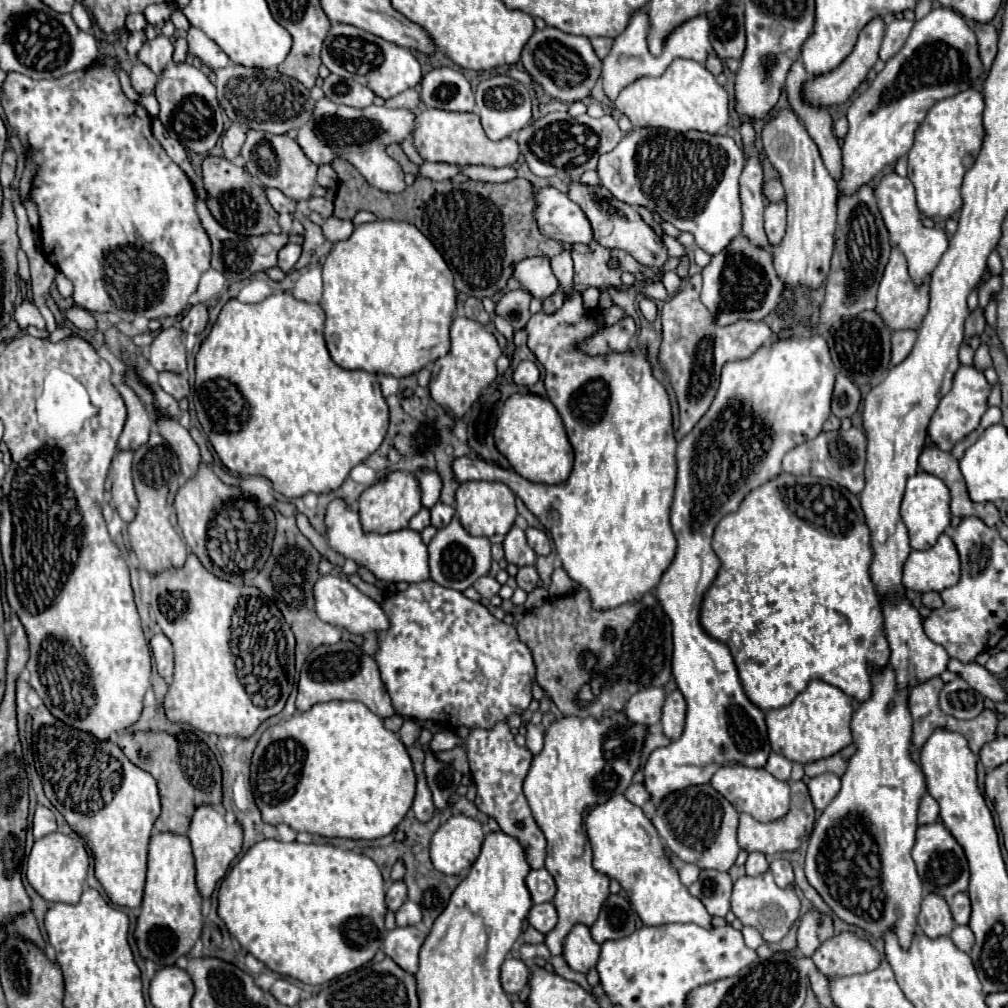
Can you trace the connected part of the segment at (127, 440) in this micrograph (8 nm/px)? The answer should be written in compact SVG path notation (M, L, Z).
M126 383L116 385L116 389L120 391L120 395L122 395L124 403L126 403L126 409L128 409L128 419L126 419L124 431L122 431L120 441L118 441L118 449L132 449L134 451L140 445L148 443L152 417L146 411L140 397Z

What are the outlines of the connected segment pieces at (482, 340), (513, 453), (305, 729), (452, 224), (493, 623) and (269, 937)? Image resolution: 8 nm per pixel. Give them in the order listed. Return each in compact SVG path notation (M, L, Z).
M456 317L450 329L452 347L448 355L440 357L434 363L432 379L430 379L430 395L432 399L446 409L454 421L460 421L472 407L472 403L480 397L480 391L488 387L496 379L496 359L500 357L498 341L492 333L488 333L482 325L468 317Z
M516 393L508 397L498 417L494 439L498 451L506 455L510 467L532 483L564 483L572 471L574 451L566 437L562 419L550 399L532 393Z
M358 701L318 703L312 709L308 709L306 713L298 713L290 721L266 729L262 733L262 737L258 741L258 747L254 751L254 757L252 757L250 783L252 783L256 805L258 805L258 809L262 813L262 819L266 823L270 823L270 825L286 823L294 831L306 831L306 833L322 835L322 837L344 837L344 839L378 839L378 837L390 835L396 829L396 825L406 817L408 809L412 807L414 795L416 795L416 775L414 775L412 761L410 761L410 755L408 755L404 743L400 741L400 737L396 733L392 733L384 727L384 721L378 715L374 715L366 705L362 705Z
M334 159L330 163L338 173L338 193L334 201L334 217L354 219L362 209L376 213L378 219L406 221L416 225L442 253L454 275L454 287L476 299L492 297L506 287L512 269L518 261L526 257L546 255L554 257L562 253L562 245L554 239L544 237L534 221L534 197L532 185L526 179L512 183L486 183L486 181L428 181L416 179L414 185L406 187L402 193L382 193L370 187L362 179L360 171L346 163L344 159Z
M428 579L428 581L422 581L422 583L412 583L406 591L398 591L398 593L388 595L384 599L384 603L382 603L382 609L384 609L386 617L390 619L390 627L386 631L378 633L378 651L376 651L374 659L376 659L378 667L380 667L382 681L384 681L386 689L388 689L388 693L390 693L392 705L394 705L398 715L404 715L404 717L410 717L410 719L416 719L416 721L432 721L432 723L440 725L442 729L448 729L448 731L456 731L458 727L490 729L490 727L494 727L500 721L508 721L514 713L522 715L528 709L528 705L532 703L532 685L536 681L534 657L530 655L530 649L526 647L526 643L522 643L518 639L516 627L496 619L482 603L468 599L462 591L454 591L454 589L442 587L442 585L434 583L432 579Z
M266 839L266 841L260 841L254 847L250 847L246 851L246 855L232 867L232 871L222 881L220 891L218 891L218 915L220 915L220 919L224 919L230 935L238 939L242 949L246 949L256 959L260 959L268 969L272 969L276 973L282 973L282 975L288 975L288 977L294 977L294 979L298 979L302 983L308 983L308 985L322 985L322 983L326 983L326 981L330 981L338 975L344 975L348 971L354 971L354 969L366 965L376 955L376 951L380 947L380 941L384 937L384 915L386 915L384 879L382 879L382 873L380 873L378 865L366 855L358 855L358 853L352 853L352 851L342 851L342 849L338 849L334 845L328 845L328 843L304 845L304 843L298 843L298 841L282 843L282 841L276 841L276 839Z

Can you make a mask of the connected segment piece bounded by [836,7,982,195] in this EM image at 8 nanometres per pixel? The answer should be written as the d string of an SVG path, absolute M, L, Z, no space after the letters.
M944 7L932 9L924 19L916 21L906 45L886 63L886 67L876 75L874 83L866 93L862 93L848 109L848 133L842 145L842 177L836 181L838 191L844 195L854 195L860 187L872 183L872 179L898 157L906 155L914 143L914 131L926 117L926 111L940 99L952 97L958 91L966 91L982 73L982 63L978 59L976 35L962 19L960 13Z

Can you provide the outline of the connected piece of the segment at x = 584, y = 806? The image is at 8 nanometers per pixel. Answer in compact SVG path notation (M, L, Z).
M608 711L600 723L592 717L564 717L546 731L544 749L532 761L524 781L524 795L538 827L546 835L546 869L558 887L552 901L558 911L558 925L546 935L546 947L552 955L562 955L564 937L574 925L594 925L602 903L610 895L610 879L592 867L592 849L584 829L584 817L590 807L608 801L618 791L624 793L632 783L632 775L640 765L638 757L646 733L646 727L630 723L624 711Z

